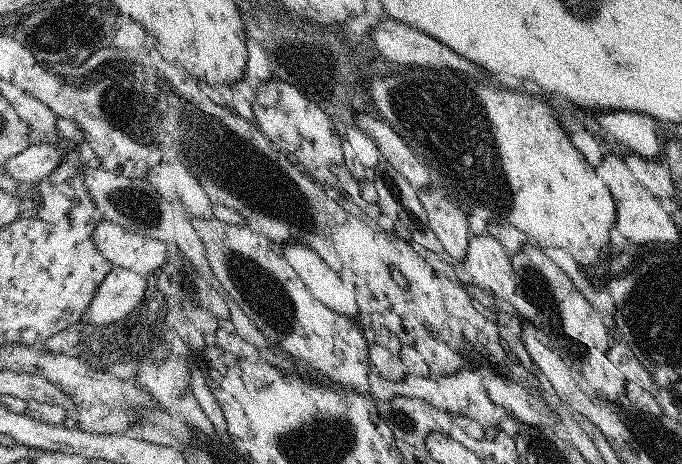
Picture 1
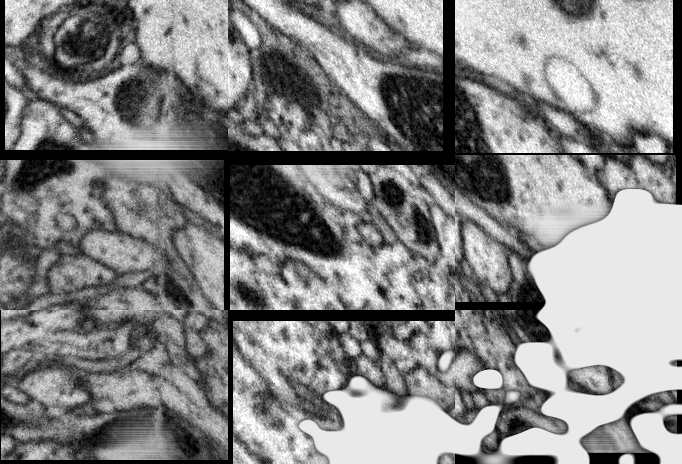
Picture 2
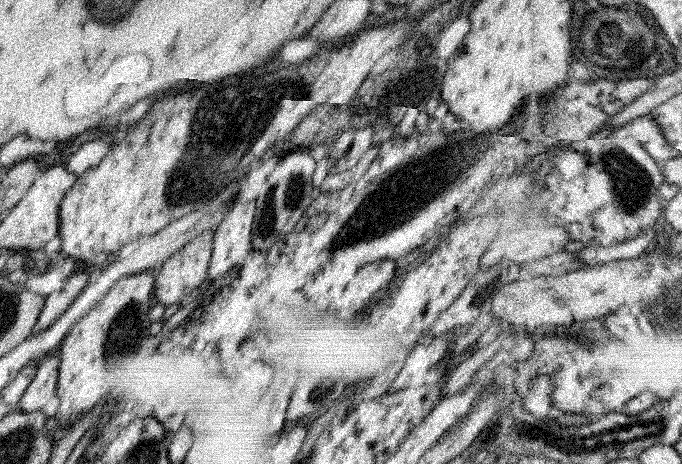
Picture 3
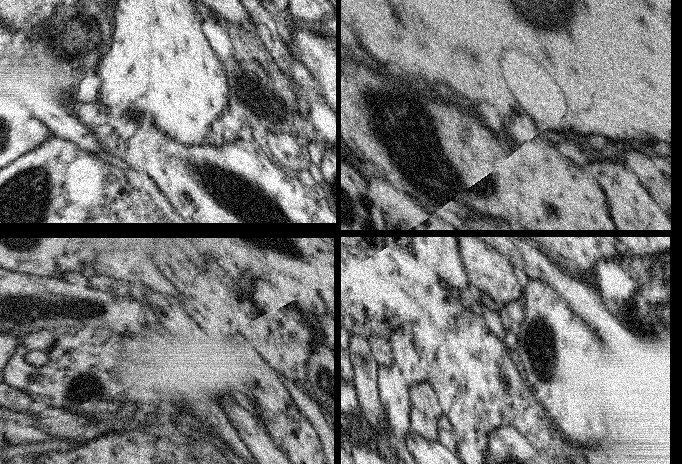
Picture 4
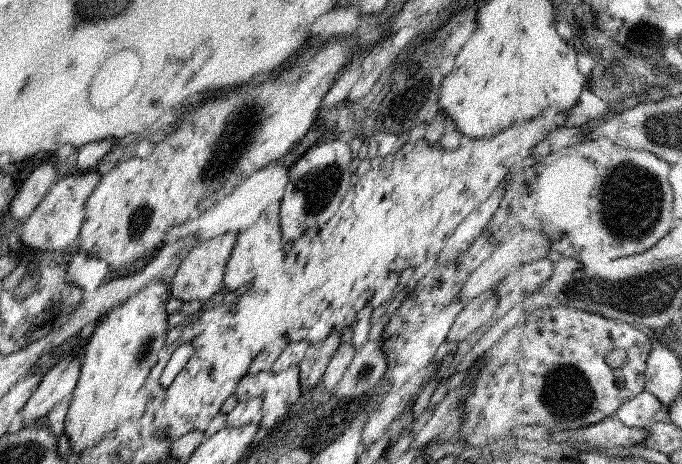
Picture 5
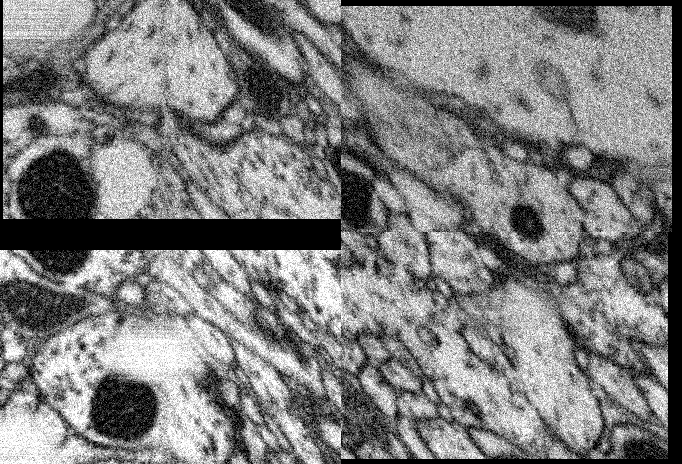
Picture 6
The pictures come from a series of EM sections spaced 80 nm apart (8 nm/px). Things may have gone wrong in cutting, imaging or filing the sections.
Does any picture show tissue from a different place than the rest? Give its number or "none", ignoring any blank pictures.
none

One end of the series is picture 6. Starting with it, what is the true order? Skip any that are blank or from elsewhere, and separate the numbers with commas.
6, 5, 4, 3, 2, 1

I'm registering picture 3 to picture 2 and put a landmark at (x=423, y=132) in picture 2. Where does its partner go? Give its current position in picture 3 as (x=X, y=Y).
(x=237, y=137)

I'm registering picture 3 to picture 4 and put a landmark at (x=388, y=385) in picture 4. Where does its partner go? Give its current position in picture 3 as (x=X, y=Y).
(x=266, y=379)

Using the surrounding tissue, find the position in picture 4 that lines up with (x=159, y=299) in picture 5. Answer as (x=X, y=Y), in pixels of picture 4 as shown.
(x=529, y=301)

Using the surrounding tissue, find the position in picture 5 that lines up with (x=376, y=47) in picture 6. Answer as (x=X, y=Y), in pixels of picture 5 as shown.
(x=295, y=41)

